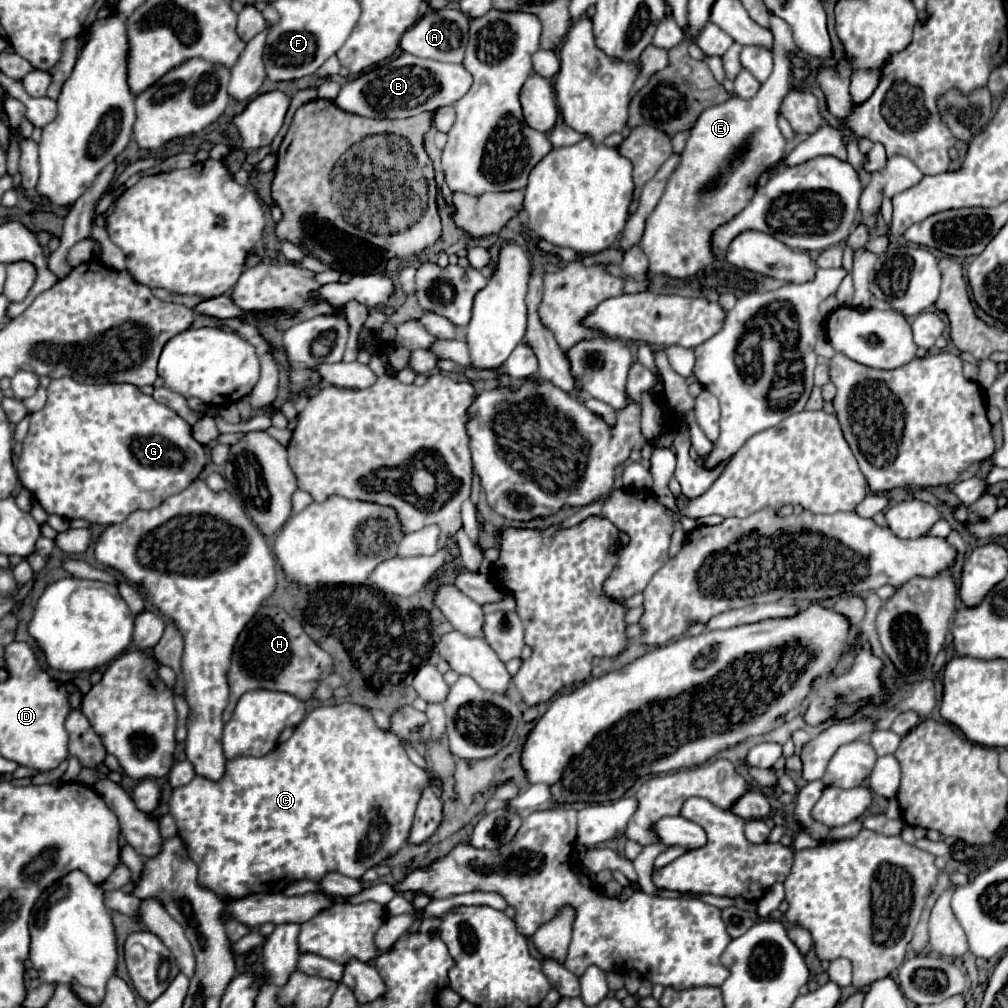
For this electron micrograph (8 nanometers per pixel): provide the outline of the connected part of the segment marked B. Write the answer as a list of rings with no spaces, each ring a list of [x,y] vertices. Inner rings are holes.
[[[404,52],[402,56],[382,62],[372,72],[342,86],[334,104],[344,112],[368,118],[410,118],[458,102],[470,86],[472,74],[462,64],[424,60]]]

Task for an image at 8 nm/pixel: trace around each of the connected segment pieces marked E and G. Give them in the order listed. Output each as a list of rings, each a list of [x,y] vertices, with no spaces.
[[[770,16],[770,30],[774,34],[774,70],[770,78],[754,98],[732,98],[702,112],[688,136],[676,170],[666,182],[658,206],[646,222],[640,246],[654,274],[688,278],[722,258],[722,254],[716,254],[712,248],[714,230],[748,206],[760,174],[784,158],[786,140],[776,124],[776,114],[790,84],[786,54],[794,52],[796,46],[790,26],[784,20]]]
[[[64,376],[64,378],[50,382],[46,406],[42,410],[30,414],[30,428],[28,428],[28,434],[24,438],[22,454],[18,456],[18,462],[16,462],[16,470],[18,470],[18,478],[20,478],[22,486],[34,494],[34,498],[42,504],[42,508],[48,514],[58,514],[58,516],[68,518],[68,520],[82,518],[82,520],[88,520],[92,524],[108,526],[108,524],[124,522],[136,510],[156,508],[156,506],[160,506],[160,502],[164,502],[164,498],[182,492],[190,482],[194,482],[200,476],[204,464],[206,464],[206,446],[202,446],[200,442],[196,442],[192,438],[192,426],[186,420],[182,420],[174,410],[170,410],[166,404],[160,404],[152,396],[142,394],[138,386],[132,386],[132,384],[88,386],[88,384],[78,384],[72,378]]]

